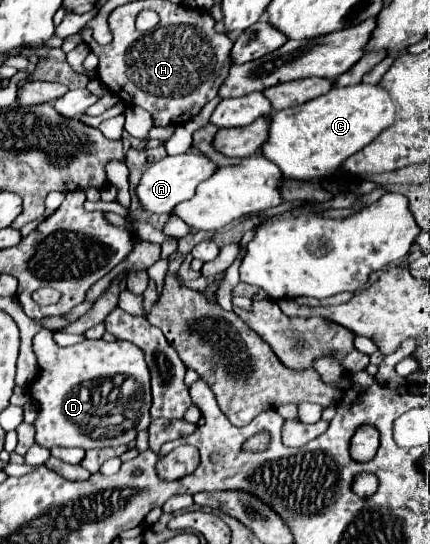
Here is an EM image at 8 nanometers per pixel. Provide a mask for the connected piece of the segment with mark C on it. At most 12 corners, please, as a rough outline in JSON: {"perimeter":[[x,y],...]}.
{"perimeter":[[334,87],[272,113],[262,153],[324,177],[394,119],[384,87]]}

